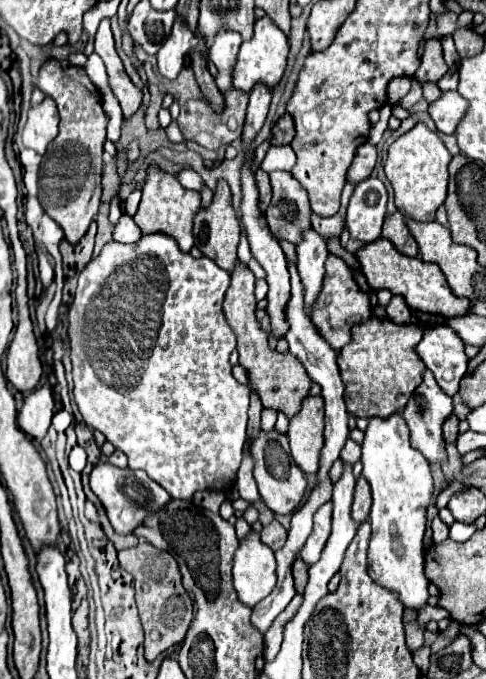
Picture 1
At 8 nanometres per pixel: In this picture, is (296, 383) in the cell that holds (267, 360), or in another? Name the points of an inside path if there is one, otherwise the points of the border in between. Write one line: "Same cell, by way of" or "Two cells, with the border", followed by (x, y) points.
Same cell, by way of (277, 374)

